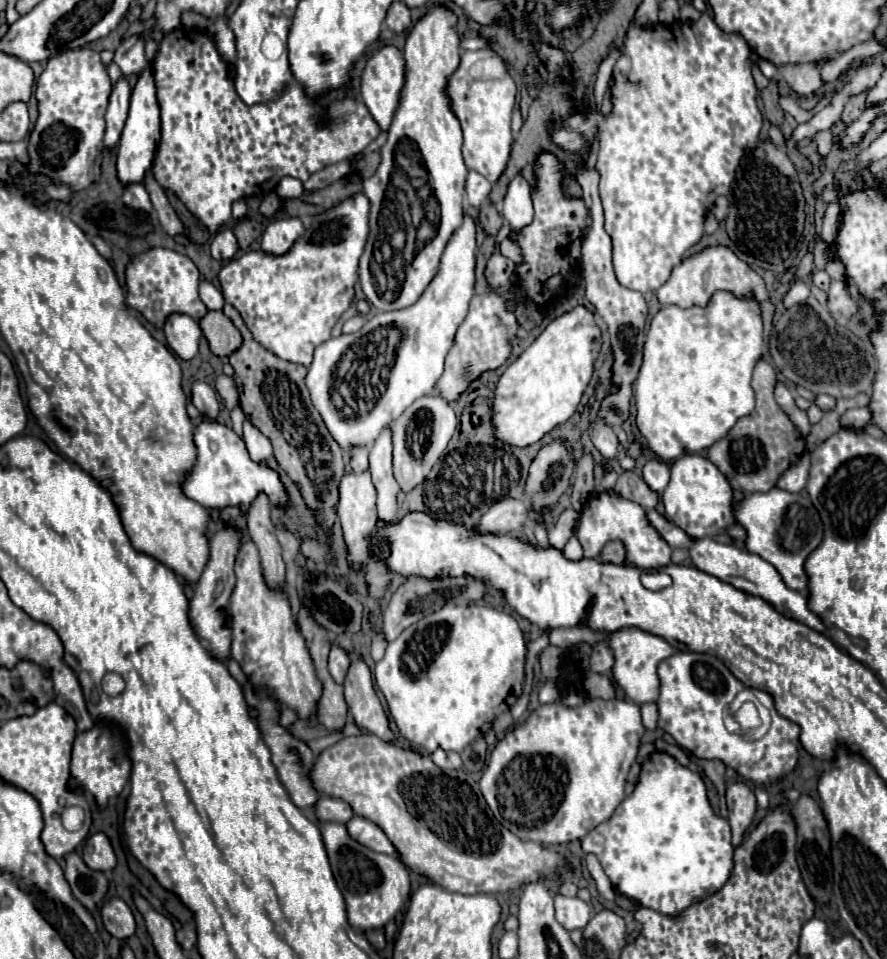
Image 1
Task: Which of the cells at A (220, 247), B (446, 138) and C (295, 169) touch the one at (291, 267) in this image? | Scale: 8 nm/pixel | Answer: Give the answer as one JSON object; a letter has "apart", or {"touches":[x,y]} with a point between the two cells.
{"A":{"touches":[233,258]},"B":{"touches":[367,236]},"C":"apart"}

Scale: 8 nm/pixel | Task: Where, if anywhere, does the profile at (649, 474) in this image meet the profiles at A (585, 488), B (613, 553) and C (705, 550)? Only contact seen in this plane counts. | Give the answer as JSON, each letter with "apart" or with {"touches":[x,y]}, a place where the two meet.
{"A":"apart","B":"apart","C":"apart"}

